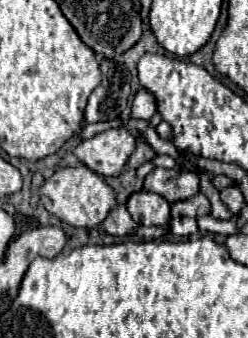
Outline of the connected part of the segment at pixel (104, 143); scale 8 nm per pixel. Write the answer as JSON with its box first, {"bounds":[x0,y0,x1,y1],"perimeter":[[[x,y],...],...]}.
{"bounds":[75,127,137,177],"perimeter":[[[125,127],[107,129],[93,139],[81,141],[75,157],[103,177],[117,177],[135,151],[135,145],[137,139]]]}

